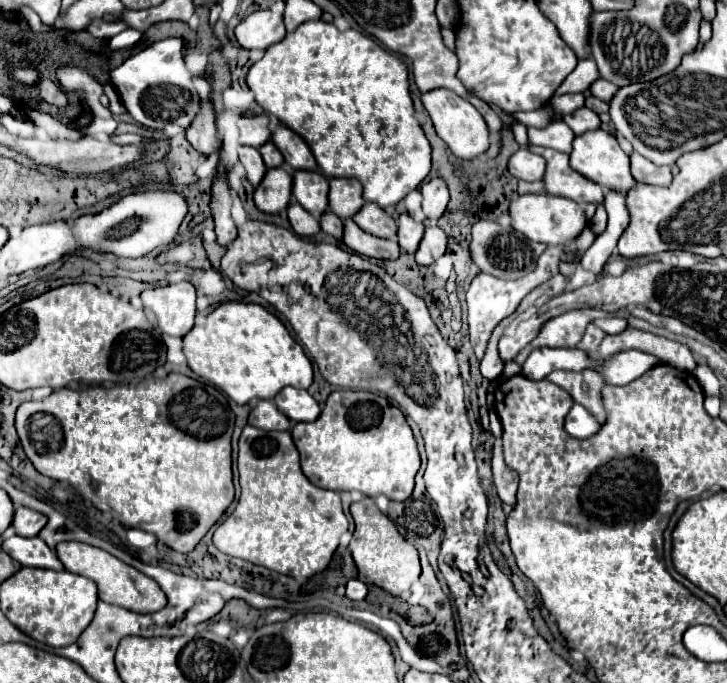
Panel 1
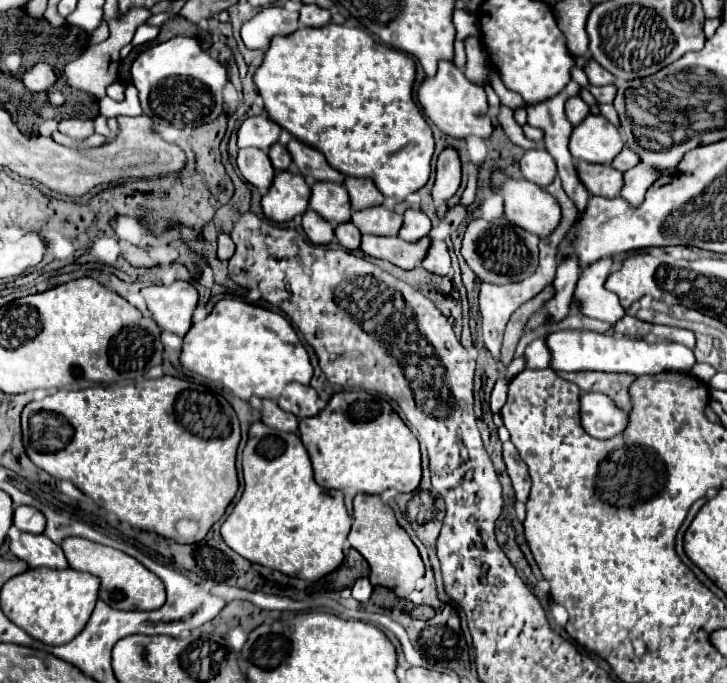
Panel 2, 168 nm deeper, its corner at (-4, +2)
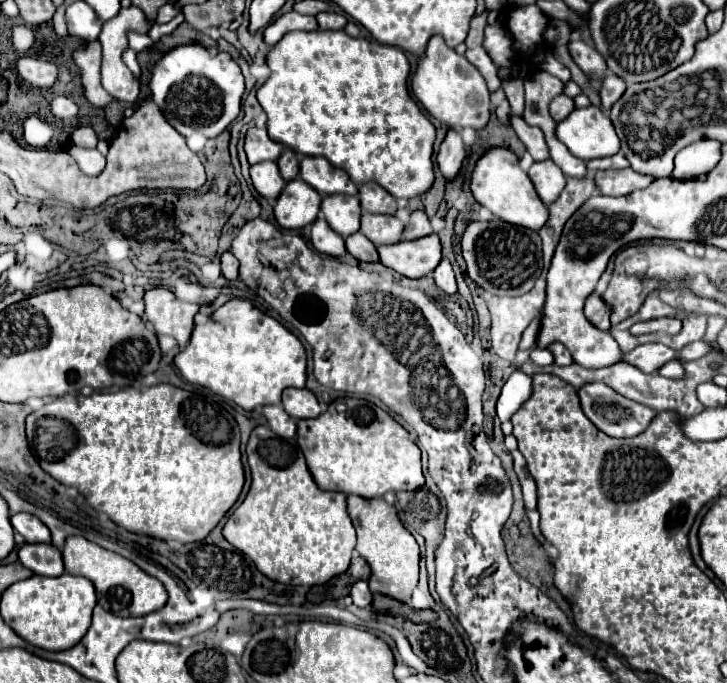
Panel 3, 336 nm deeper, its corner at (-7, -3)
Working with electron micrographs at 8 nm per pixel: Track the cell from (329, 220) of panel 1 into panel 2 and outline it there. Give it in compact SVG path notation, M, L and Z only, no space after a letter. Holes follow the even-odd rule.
M343 222L335 228L335 236L339 240L339 244L347 250L359 250L361 246L361 232L357 230L355 224L351 222Z

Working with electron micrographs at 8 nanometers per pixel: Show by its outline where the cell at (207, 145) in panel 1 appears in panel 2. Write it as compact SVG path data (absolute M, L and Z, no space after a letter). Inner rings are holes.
M219 234L219 248L217 248L217 256L219 260L229 260L235 252L235 246L231 242L229 234Z

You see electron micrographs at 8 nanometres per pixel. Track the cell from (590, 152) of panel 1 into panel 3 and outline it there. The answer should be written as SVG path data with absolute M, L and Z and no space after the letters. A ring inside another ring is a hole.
M594 105L572 111L556 127L558 139L578 159L602 159L620 151L620 139L610 119Z

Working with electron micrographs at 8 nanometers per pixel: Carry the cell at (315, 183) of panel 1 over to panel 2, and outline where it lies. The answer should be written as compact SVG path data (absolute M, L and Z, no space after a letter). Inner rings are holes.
M315 182L311 186L309 208L321 214L333 226L351 220L351 204L349 194L343 184L331 182Z

